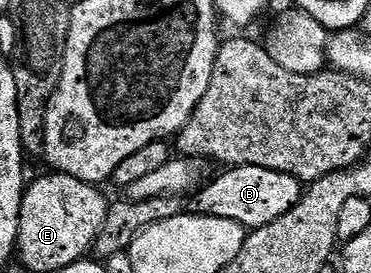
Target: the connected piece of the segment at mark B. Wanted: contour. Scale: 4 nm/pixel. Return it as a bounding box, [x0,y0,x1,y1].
[196,165,303,231]

